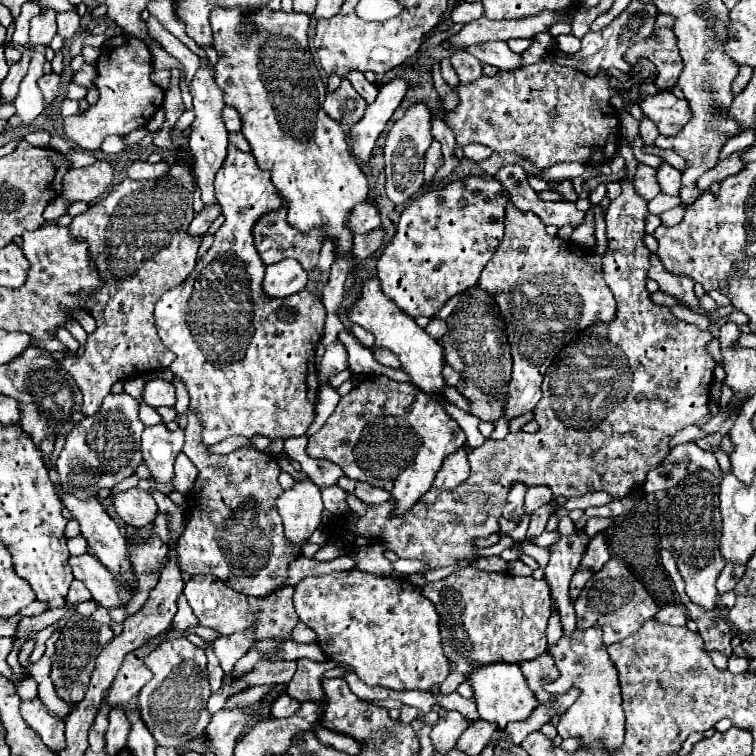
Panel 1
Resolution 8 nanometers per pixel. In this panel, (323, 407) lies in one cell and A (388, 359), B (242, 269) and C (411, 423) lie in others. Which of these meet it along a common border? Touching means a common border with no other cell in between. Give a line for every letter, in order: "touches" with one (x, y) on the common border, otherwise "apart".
A: apart
B: touches (315, 409)
C: touches (327, 419)

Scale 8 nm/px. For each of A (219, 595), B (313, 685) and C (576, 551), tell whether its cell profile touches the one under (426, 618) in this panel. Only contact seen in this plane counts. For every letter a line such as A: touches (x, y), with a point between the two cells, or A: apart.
A: touches (294, 606)
B: touches (334, 660)
C: apart

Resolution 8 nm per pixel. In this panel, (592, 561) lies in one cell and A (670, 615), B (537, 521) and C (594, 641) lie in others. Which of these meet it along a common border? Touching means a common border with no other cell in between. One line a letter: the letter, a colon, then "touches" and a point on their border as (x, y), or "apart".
A: apart
B: apart
C: apart

